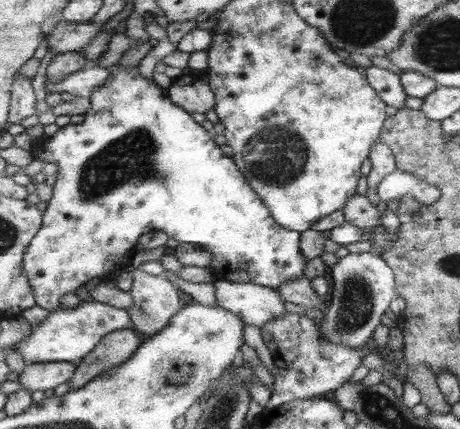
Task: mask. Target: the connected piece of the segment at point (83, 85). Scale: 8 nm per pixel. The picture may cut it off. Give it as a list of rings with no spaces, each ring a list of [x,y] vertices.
[[[88,65],[79,72],[65,77],[61,82],[48,82],[46,75],[46,93],[70,93],[75,96],[90,98],[91,93],[111,76],[111,71],[104,67]]]

